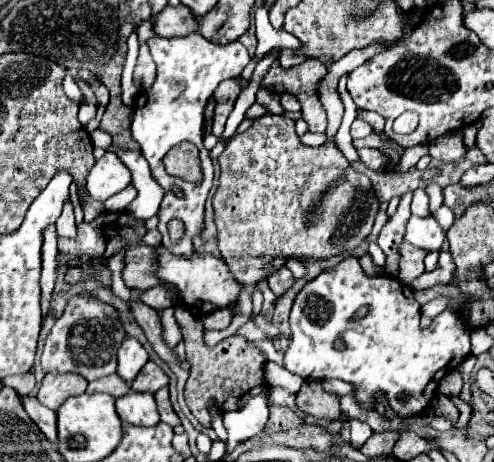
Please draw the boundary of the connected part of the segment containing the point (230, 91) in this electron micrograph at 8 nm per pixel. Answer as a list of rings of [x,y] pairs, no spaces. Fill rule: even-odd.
[[[227,79],[217,87],[217,91],[213,95],[217,107],[215,107],[215,119],[213,119],[213,131],[211,131],[215,137],[221,137],[225,121],[237,101],[237,95],[239,95],[239,83],[235,79]]]

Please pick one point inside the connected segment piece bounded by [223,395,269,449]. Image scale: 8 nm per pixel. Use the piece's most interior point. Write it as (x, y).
(249, 421)

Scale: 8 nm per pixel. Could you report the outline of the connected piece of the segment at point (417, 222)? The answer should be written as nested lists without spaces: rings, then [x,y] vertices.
[[[413,215],[407,221],[405,241],[409,241],[415,247],[421,247],[421,249],[437,251],[445,241],[445,231],[441,229],[441,225],[435,221],[433,215],[429,215],[429,217],[415,217]]]

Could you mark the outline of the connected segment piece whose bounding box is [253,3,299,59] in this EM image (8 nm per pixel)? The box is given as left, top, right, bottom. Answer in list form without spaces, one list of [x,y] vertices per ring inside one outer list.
[[[257,5],[255,11],[255,35],[257,35],[257,51],[255,57],[261,59],[265,53],[269,53],[269,49],[273,47],[281,47],[281,49],[299,49],[299,39],[293,39],[291,33],[287,31],[277,31],[271,27],[269,17],[267,17],[267,9],[265,5]]]

